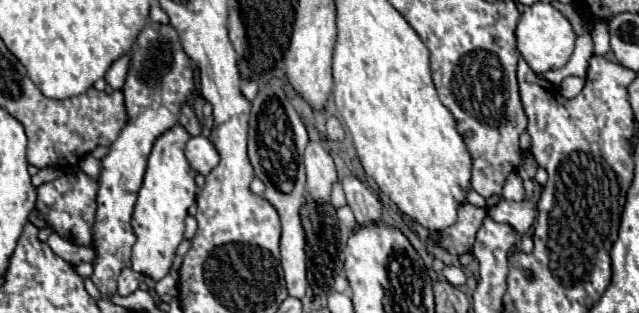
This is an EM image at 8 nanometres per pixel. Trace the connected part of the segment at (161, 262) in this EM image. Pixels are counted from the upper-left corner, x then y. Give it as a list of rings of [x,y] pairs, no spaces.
[[[181,125],[171,127],[155,141],[143,177],[143,185],[139,189],[139,197],[131,215],[131,227],[137,237],[131,251],[131,269],[151,277],[155,283],[161,281],[171,269],[175,251],[183,241],[187,209],[193,205],[197,193],[197,185],[193,181],[193,175],[189,173],[191,167],[185,157],[187,141],[189,133]]]

